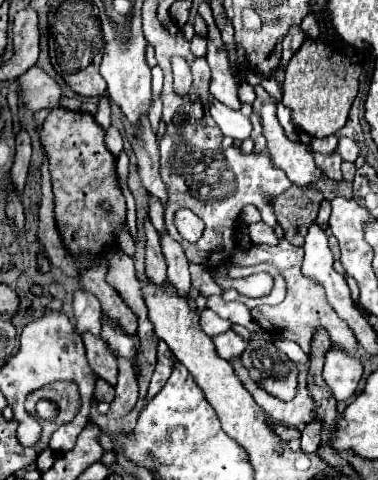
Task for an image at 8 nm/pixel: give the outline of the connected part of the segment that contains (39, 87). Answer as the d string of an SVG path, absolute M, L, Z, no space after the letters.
M32 66L18 78L18 82L24 92L24 102L28 104L28 108L44 110L60 104L60 84L52 76L48 76L40 66Z

